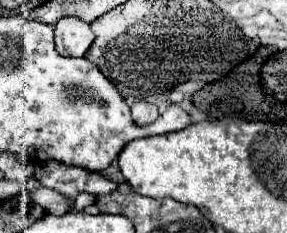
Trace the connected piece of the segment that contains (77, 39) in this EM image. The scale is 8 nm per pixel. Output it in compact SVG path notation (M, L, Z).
M61 18L55 24L55 46L61 56L85 56L93 38L91 26L79 18Z

